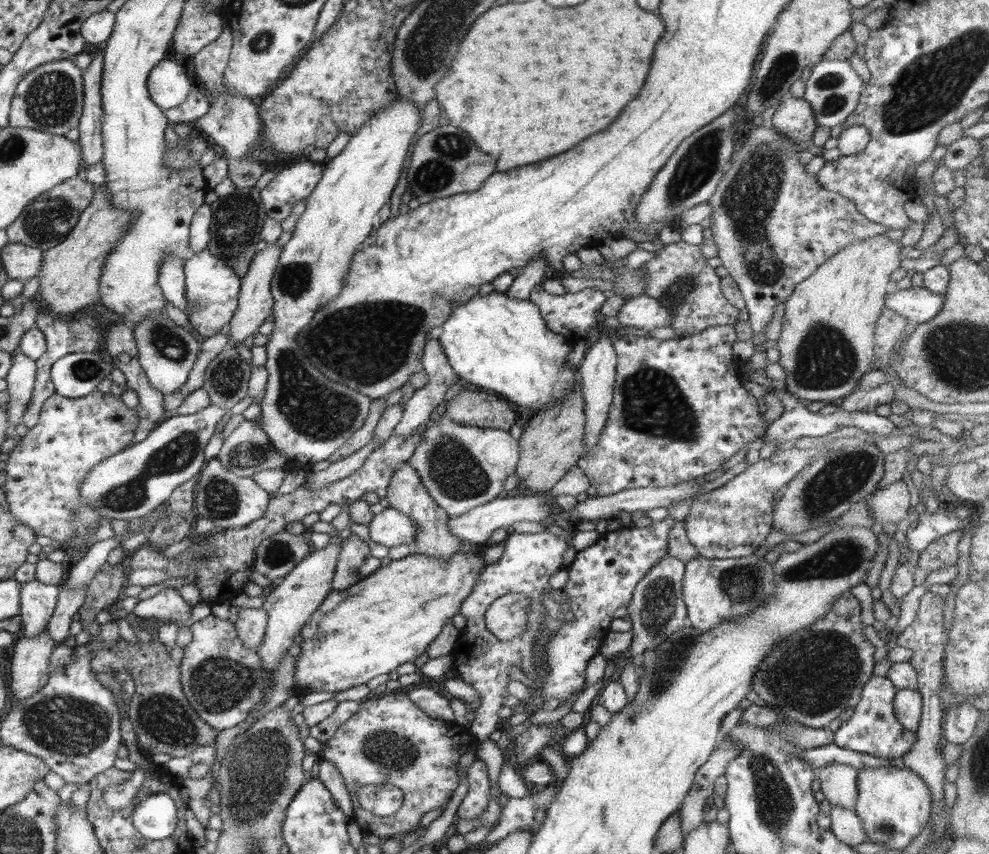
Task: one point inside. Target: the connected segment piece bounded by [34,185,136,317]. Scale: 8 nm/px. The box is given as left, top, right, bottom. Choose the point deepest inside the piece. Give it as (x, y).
(70, 278)

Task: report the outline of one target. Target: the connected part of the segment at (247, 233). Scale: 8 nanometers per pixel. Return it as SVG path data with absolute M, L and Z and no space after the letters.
M255 186L234 189L226 196L220 196L211 204L211 241L207 250L221 258L238 276L248 272L253 256L258 253L256 243L260 242L260 230L267 215L263 208L260 191Z

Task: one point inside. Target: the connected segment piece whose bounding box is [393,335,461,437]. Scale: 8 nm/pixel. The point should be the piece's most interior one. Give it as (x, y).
(417, 410)

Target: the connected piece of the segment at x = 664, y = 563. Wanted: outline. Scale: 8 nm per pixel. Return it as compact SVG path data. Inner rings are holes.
M668 553L664 559L648 570L646 576L638 582L632 601L628 604L628 613L632 619L632 646L630 646L632 662L642 664L643 653L651 648L656 648L666 639L678 632L687 621L687 610L682 596L682 580L685 564L678 558L673 558Z

